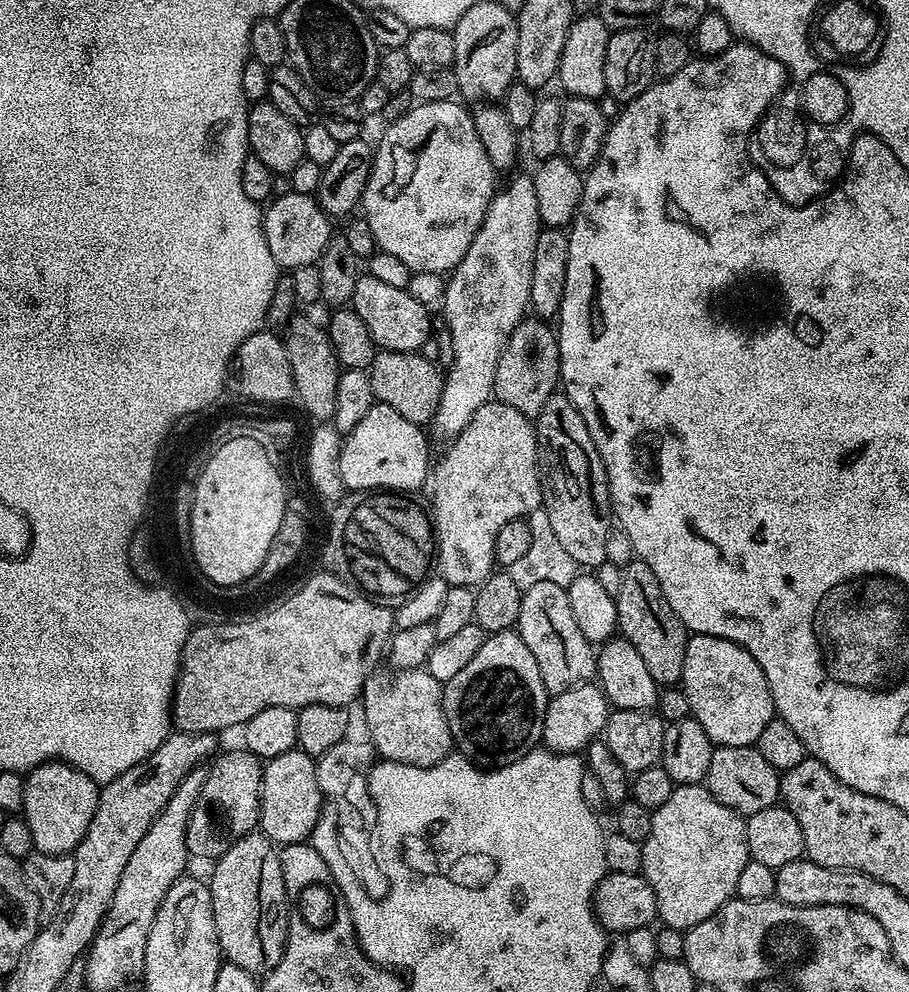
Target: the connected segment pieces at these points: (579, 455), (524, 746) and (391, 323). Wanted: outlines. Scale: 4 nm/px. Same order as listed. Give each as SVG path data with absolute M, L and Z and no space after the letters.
M553 394L535 417L542 507L550 516L551 529L559 545L581 569L595 570L606 561L606 538L614 526L608 497L608 475L602 458L586 430L582 414L563 394Z
M515 630L485 635L478 654L455 678L443 681L443 690L442 706L455 751L485 770L518 762L544 739L550 697L530 646Z
M367 274L358 276L350 306L366 322L366 330L370 330L377 349L386 352L419 352L434 332L434 323L428 317L429 305L412 297L407 288L389 286Z

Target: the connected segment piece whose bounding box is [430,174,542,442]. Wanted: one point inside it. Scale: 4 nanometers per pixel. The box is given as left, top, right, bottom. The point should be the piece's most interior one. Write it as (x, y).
(485, 296)

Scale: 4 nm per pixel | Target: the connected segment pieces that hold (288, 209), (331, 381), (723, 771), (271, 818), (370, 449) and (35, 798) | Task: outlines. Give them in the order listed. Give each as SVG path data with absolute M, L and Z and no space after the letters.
M297 192L275 197L263 209L262 223L266 234L266 246L270 246L270 254L274 254L276 267L281 270L316 264L334 235L333 217L324 213L315 196Z
M297 314L288 323L283 341L294 374L295 399L304 403L305 410L316 422L331 421L338 394L338 378L342 369L327 331L321 325L319 328L310 317Z
M716 746L713 747L710 758L706 787L711 796L722 802L722 806L730 806L730 810L747 818L758 814L758 810L773 807L780 800L780 777L781 773L774 766L770 766L770 762L766 762L766 758L762 758L762 754L754 746Z
M295 747L267 761L263 770L259 831L277 846L305 843L315 830L321 809L326 803L326 797L318 786L316 760Z
M375 403L354 430L350 430L344 437L340 446L340 473L345 489L352 492L374 492L387 490L401 494L415 493L415 488L420 488L429 483L430 460L428 464L428 440L424 437L425 429L414 422L406 422L398 410L390 410L390 406Z
M47 760L45 764L39 764L27 773L24 785L26 798L22 815L34 834L36 851L59 856L75 853L86 830L90 830L94 810L98 810L100 788L89 776L82 774L82 770L62 760Z

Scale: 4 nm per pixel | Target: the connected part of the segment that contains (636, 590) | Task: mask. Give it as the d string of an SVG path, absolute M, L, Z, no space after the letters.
M633 558L629 564L623 565L622 590L618 590L615 597L619 635L638 650L642 662L646 662L646 670L650 670L650 678L654 678L658 686L679 685L690 633L678 614L670 610L670 602L666 602L666 594L662 594L654 570L650 570L644 560Z

